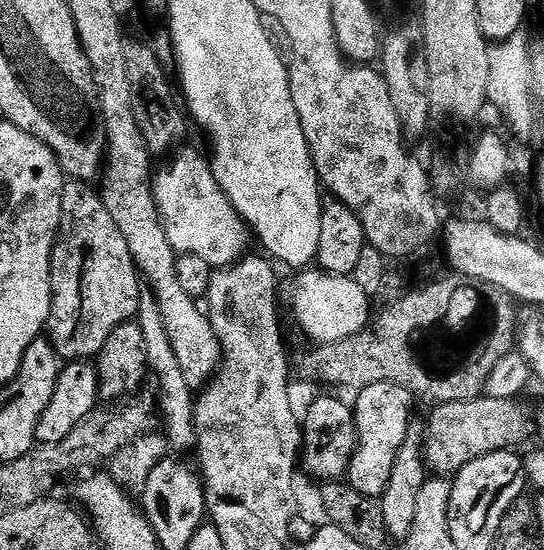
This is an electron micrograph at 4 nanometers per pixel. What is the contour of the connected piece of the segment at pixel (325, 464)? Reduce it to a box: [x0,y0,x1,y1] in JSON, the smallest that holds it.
[300,397,358,483]

